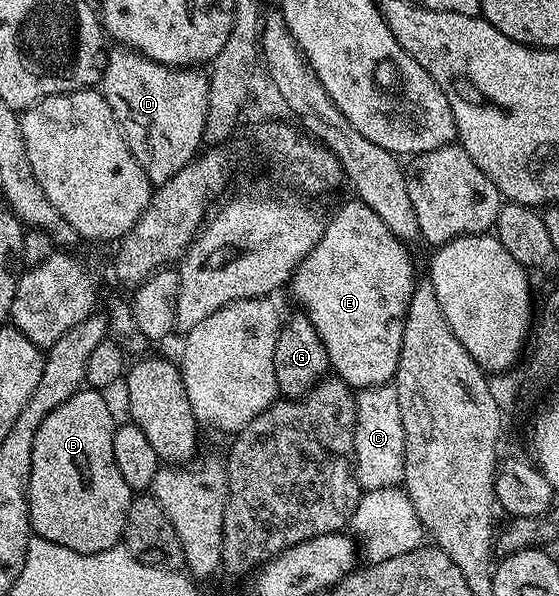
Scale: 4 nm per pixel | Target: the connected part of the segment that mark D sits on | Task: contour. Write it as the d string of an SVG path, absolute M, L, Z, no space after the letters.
M121 46L115 47L107 55L106 69L100 81L100 91L108 102L108 106L112 106L112 114L122 127L122 133L128 142L128 150L132 150L144 174L148 174L151 185L157 186L168 182L168 178L180 174L180 170L184 170L184 166L188 166L191 160L199 155L204 144L202 131L206 125L206 111L210 105L209 89L209 75L197 67L169 68L166 64L149 60L146 56Z

